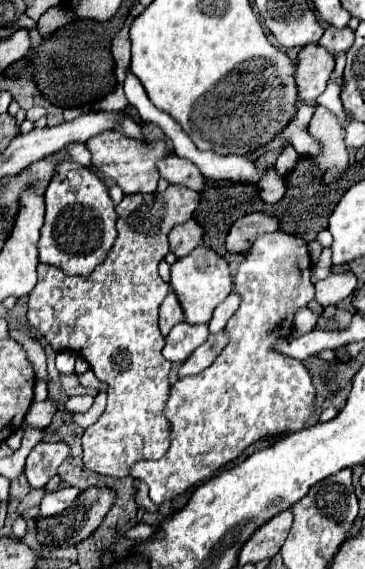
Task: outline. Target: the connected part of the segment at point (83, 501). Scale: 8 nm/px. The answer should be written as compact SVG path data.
M88 487L86 491L82 491L76 497L76 501L72 503L70 509L62 511L60 515L54 515L50 519L36 521L36 537L42 545L52 545L52 547L78 545L80 541L84 541L98 529L98 525L102 523L102 519L106 517L106 513L112 509L114 503L116 503L116 491L112 487Z

